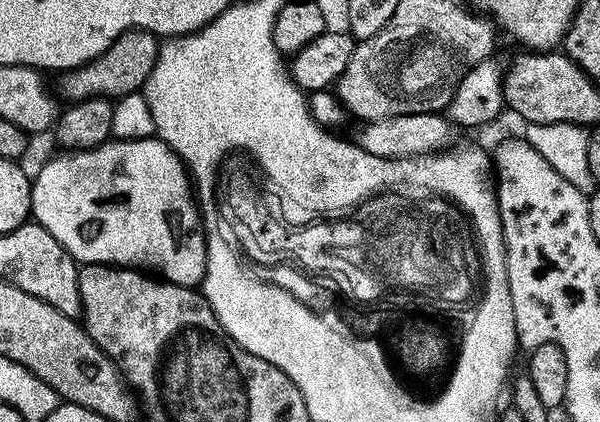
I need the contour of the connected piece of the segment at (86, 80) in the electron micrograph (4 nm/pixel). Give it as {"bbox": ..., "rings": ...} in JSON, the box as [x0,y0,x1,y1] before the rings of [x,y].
{"bbox":[58,29,161,103],"rings":[[[127,29],[101,55],[94,57],[88,65],[68,69],[59,81],[58,96],[64,102],[74,103],[90,97],[118,99],[130,93],[138,93],[149,79],[151,68],[159,55],[161,41],[147,29]]]}

